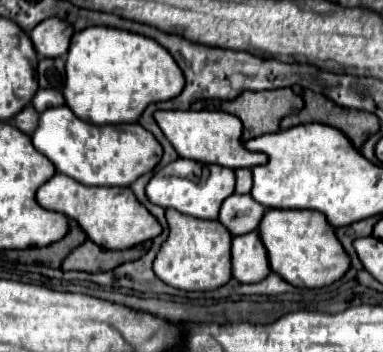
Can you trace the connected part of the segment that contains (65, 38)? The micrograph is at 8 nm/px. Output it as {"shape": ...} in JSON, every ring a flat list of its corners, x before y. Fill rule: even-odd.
{"shape":[[50,17,30,31,30,39,42,57,62,57,68,53,74,27,68,21]]}

